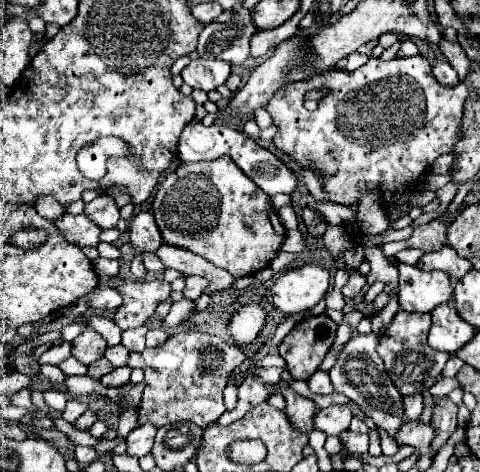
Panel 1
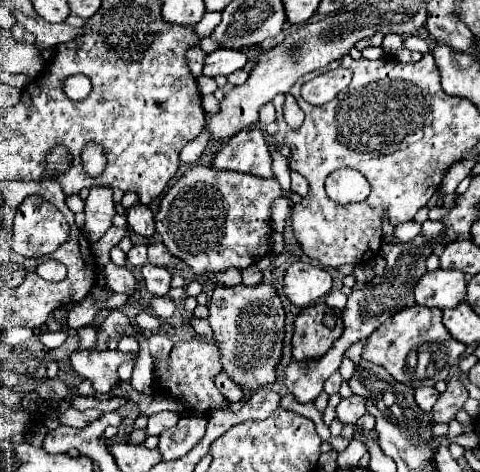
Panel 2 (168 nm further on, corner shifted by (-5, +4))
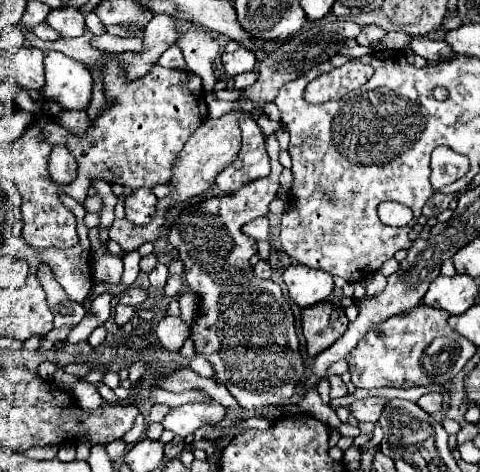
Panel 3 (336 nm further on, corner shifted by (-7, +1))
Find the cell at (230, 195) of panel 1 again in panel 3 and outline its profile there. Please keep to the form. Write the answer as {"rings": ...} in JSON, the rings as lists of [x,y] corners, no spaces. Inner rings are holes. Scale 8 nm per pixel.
{"rings":[[[277,138],[265,139],[271,172],[267,178],[243,186],[239,192],[207,198],[201,204],[187,206],[177,224],[169,232],[169,242],[185,262],[185,280],[201,298],[191,340],[197,354],[203,354],[215,372],[215,380],[223,384],[233,398],[249,412],[275,406],[285,412],[289,398],[303,382],[303,360],[295,334],[295,318],[279,284],[259,280],[251,268],[251,256],[257,242],[241,232],[243,224],[269,212],[271,200],[279,190],[281,148]]]}

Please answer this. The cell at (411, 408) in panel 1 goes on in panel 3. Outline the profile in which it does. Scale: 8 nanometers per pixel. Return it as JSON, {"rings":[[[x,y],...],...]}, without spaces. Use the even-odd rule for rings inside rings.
{"rings":[[[427,392],[427,394],[423,394],[423,396],[417,400],[417,404],[419,404],[425,412],[435,414],[435,412],[441,410],[441,400],[443,400],[443,396],[441,396],[439,392]]]}

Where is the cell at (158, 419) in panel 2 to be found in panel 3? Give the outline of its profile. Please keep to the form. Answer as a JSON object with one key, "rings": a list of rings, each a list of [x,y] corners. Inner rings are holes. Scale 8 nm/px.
{"rings":[[[189,402],[173,408],[161,424],[165,426],[165,430],[171,430],[177,436],[185,438],[205,424],[217,426],[225,418],[225,414],[225,408],[217,402]]]}

